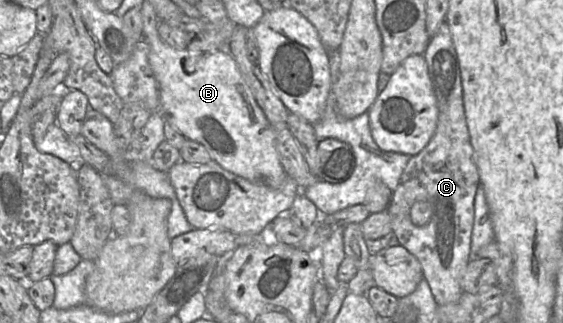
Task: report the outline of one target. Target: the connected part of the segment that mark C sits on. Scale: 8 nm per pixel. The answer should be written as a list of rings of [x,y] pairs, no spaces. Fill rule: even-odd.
[[[444,22],[437,34],[430,38],[423,53],[427,64],[428,76],[432,84],[438,108],[436,131],[428,145],[408,161],[396,191],[388,207],[391,228],[400,246],[411,253],[420,263],[423,277],[428,282],[433,297],[439,306],[458,301],[463,294],[461,278],[470,262],[472,230],[474,224],[474,200],[480,184],[480,176],[474,159],[474,149],[466,123],[463,105],[463,88],[459,61],[447,22]],[[427,201],[432,205],[432,215],[424,226],[416,226],[410,218],[411,207],[416,202]]]

